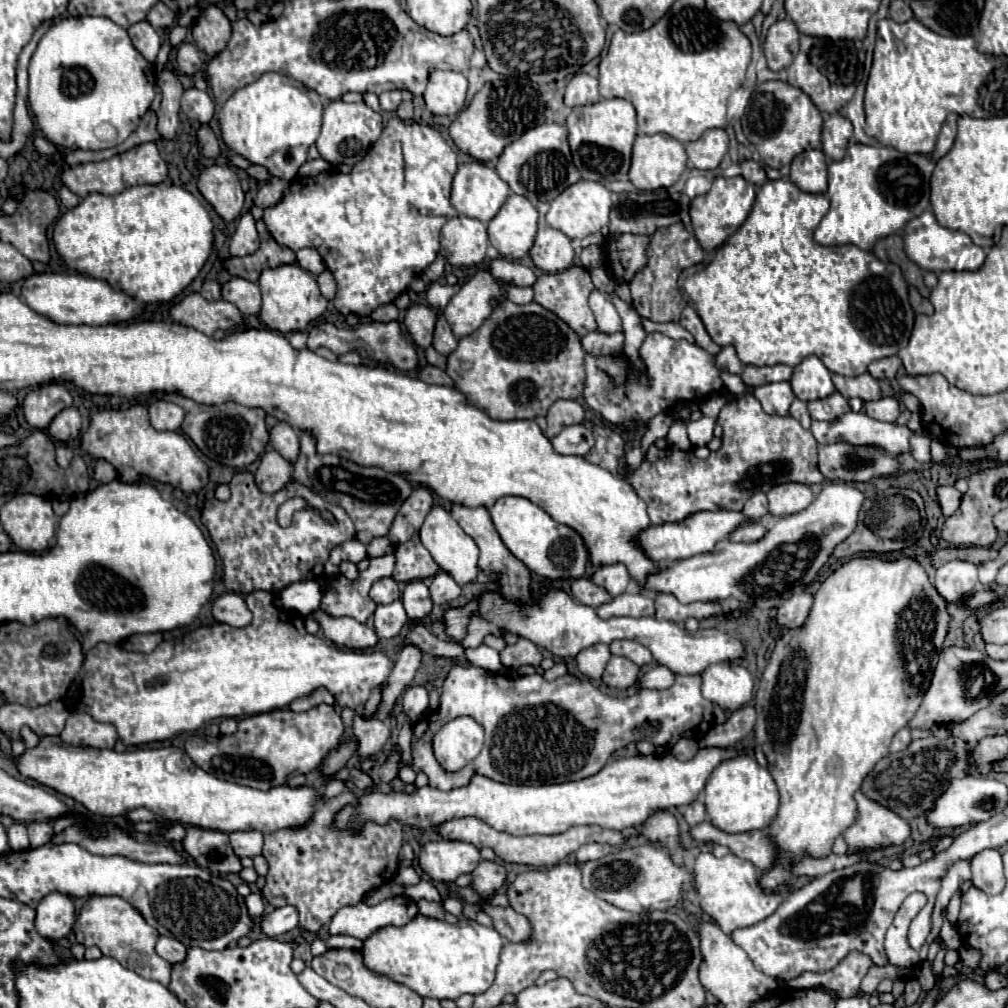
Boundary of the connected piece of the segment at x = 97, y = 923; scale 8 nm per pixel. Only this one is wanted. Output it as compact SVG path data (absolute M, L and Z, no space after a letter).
M91 896L83 908L79 910L77 924L75 924L77 942L85 948L97 946L105 956L119 960L125 968L145 976L149 980L157 980L169 986L171 980L171 964L157 956L155 944L159 932L147 924L147 920L121 896Z

